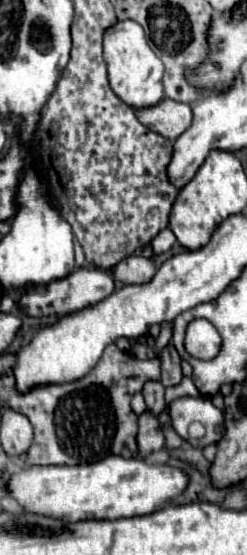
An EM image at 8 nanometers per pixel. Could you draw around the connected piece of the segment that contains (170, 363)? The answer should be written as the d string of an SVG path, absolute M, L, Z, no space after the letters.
M168 344L160 352L160 358L162 358L162 378L160 378L160 382L166 388L180 384L184 376L182 376L182 370L180 370L180 356L178 356L176 348L172 344Z

